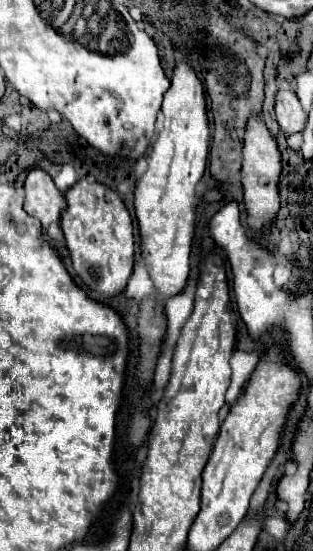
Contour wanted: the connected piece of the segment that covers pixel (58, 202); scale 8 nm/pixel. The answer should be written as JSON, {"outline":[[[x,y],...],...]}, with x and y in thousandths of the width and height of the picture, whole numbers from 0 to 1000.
{"outline":[[[125,303],[93,307],[80,325],[80,383],[125,397],[137,412],[182,401],[208,379],[201,350],[176,339],[169,325]]]}

